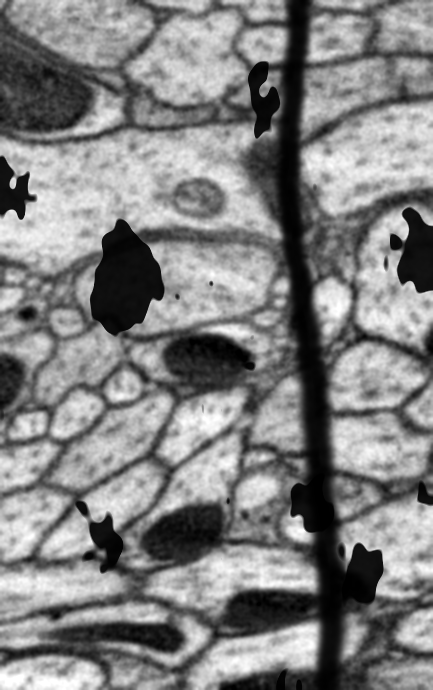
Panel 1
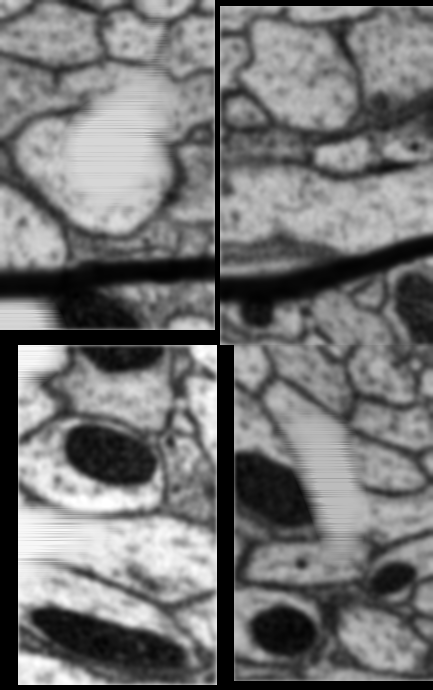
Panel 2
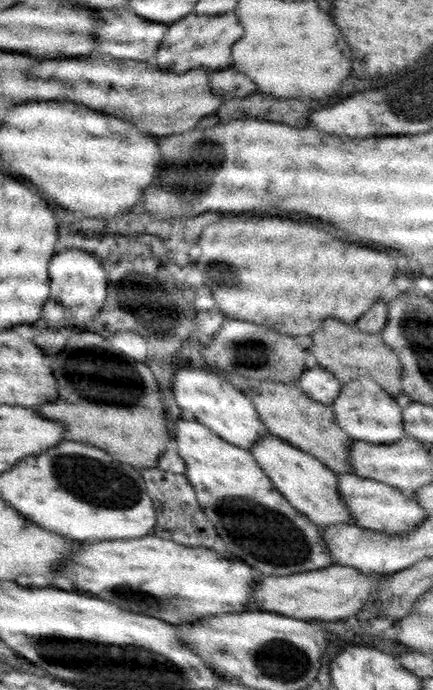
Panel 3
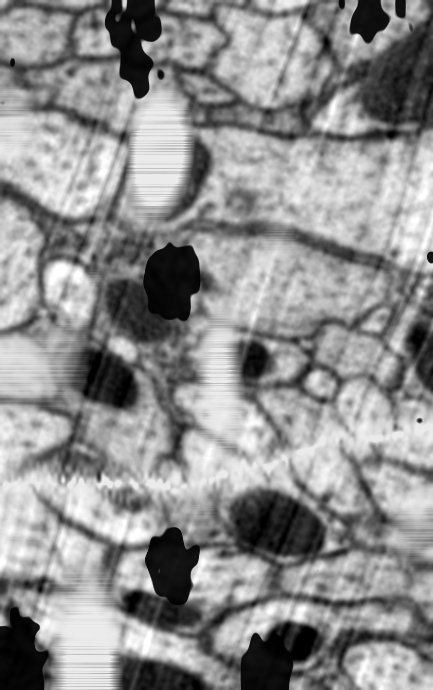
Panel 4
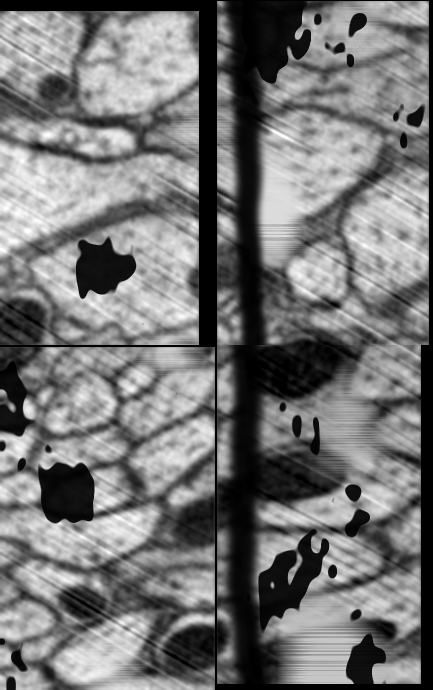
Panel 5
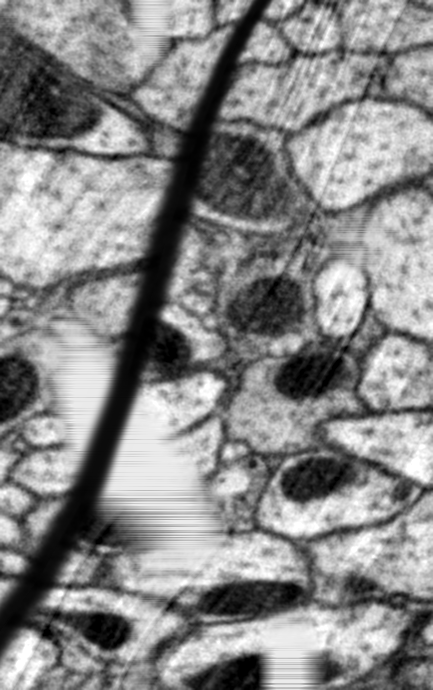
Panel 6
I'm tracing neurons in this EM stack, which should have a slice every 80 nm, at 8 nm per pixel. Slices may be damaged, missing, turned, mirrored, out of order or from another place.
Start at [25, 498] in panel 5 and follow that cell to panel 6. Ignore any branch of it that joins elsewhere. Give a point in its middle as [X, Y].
[13, 499]

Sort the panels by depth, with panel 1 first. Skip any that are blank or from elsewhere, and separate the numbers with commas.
1, 6, 4, 3, 2, 5

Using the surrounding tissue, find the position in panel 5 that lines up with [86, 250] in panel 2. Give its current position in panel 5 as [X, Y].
[321, 233]

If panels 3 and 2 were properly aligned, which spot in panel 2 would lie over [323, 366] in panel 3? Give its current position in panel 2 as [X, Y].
[325, 334]

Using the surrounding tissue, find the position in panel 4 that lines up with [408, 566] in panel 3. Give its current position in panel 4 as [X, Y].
[416, 549]

